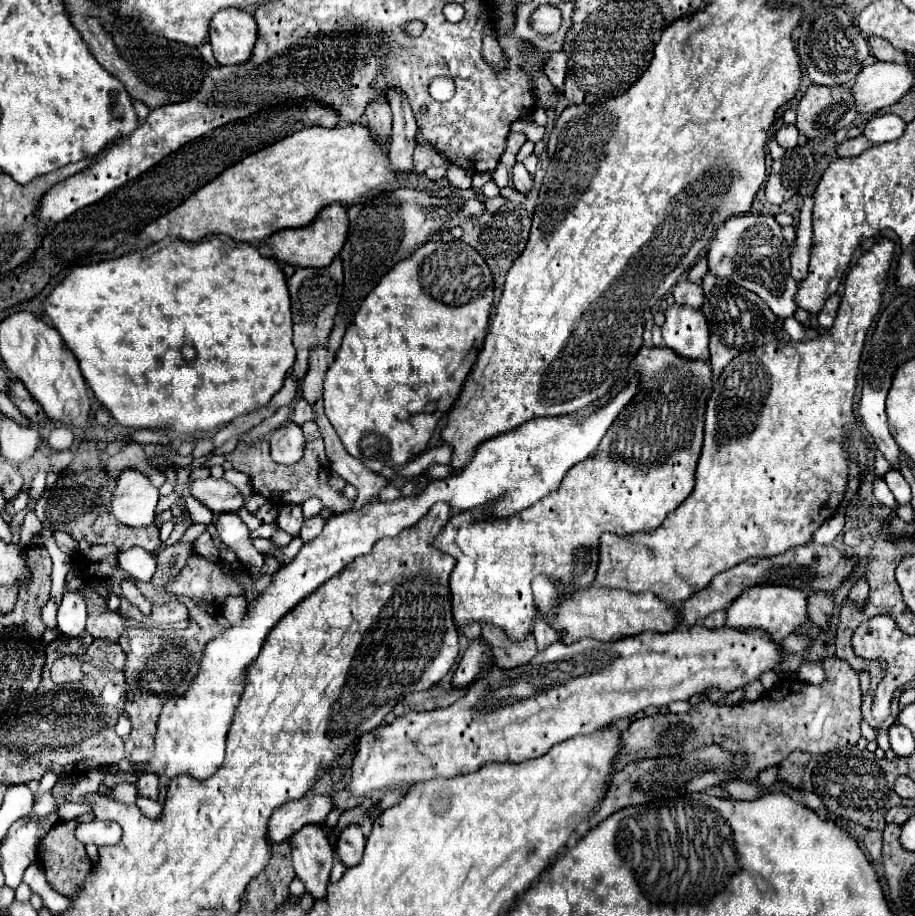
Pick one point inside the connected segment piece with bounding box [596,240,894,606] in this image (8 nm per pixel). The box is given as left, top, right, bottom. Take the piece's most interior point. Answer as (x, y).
(773, 462)

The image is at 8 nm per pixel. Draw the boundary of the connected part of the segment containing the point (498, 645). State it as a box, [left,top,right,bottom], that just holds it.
[482,624,538,670]

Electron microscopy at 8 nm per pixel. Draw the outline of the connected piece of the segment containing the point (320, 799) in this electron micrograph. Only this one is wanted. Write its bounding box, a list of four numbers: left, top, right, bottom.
[268,794,334,844]

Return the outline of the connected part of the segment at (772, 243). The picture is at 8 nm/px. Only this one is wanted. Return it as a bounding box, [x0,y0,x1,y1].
[706,214,798,318]

